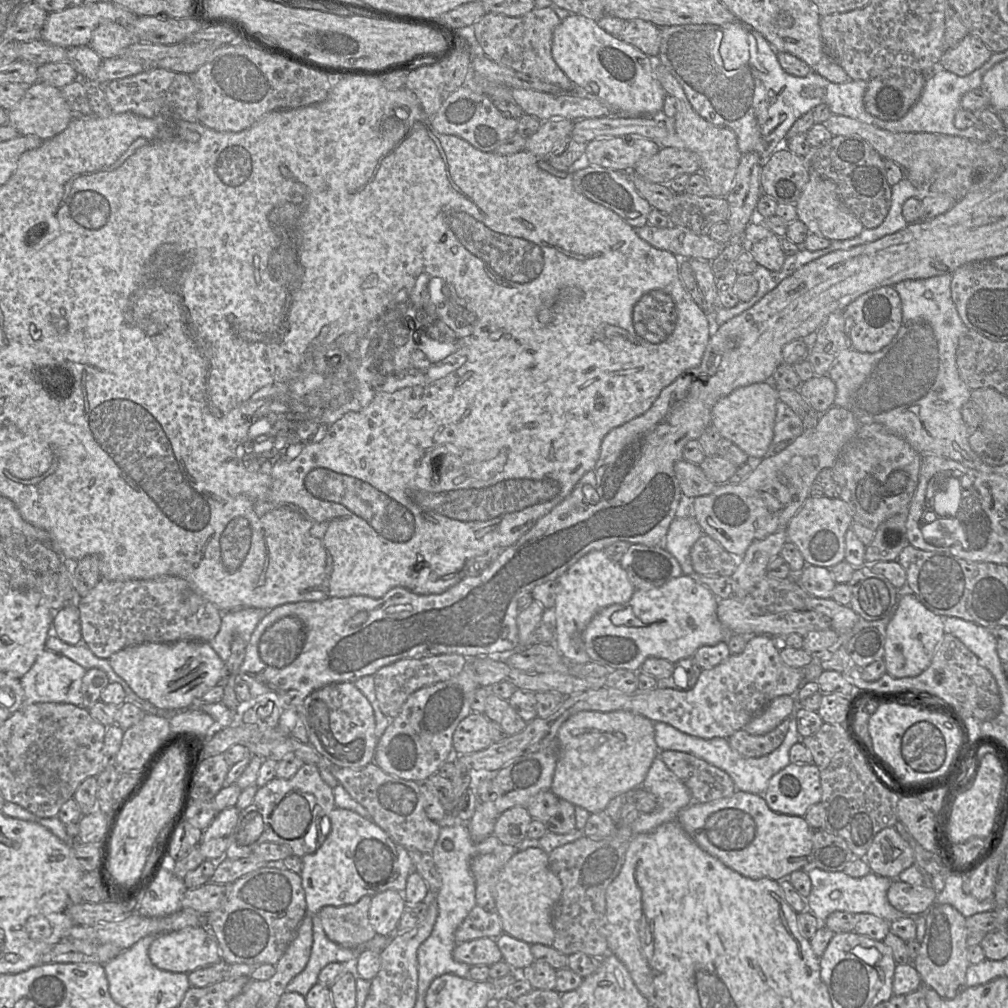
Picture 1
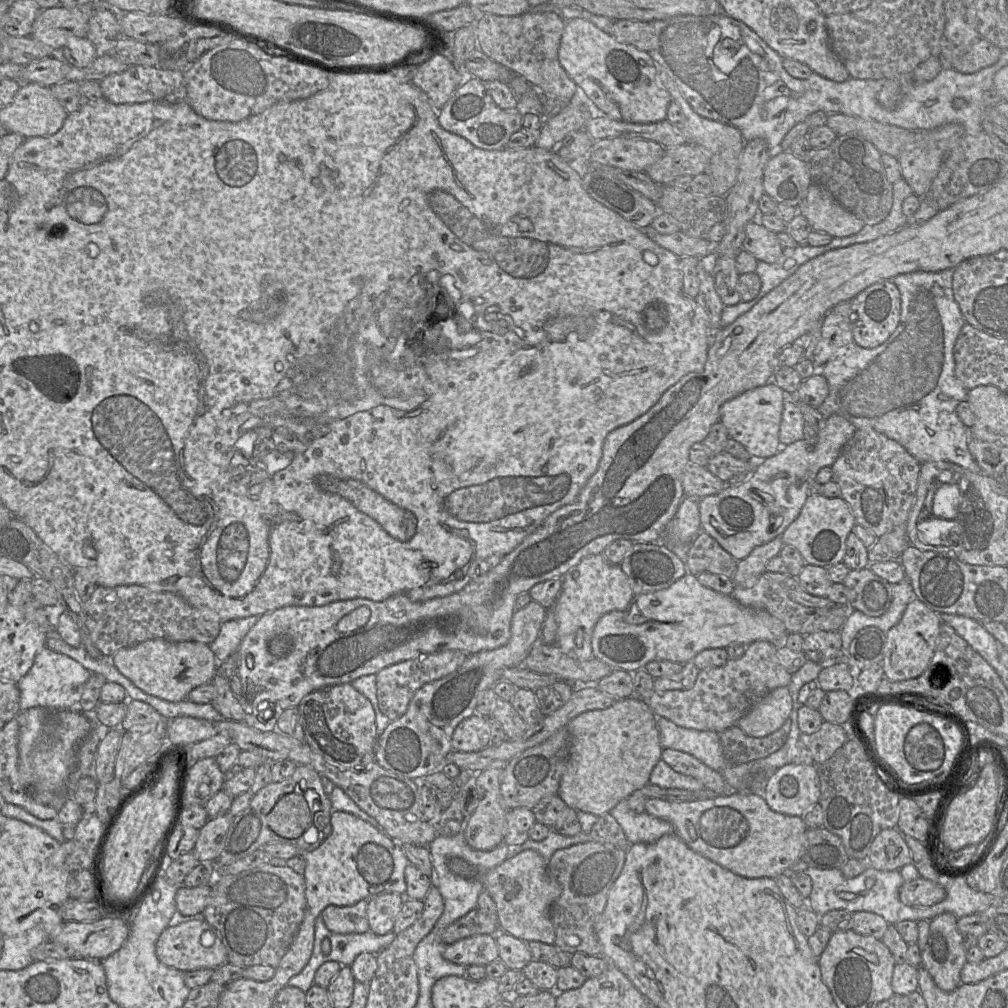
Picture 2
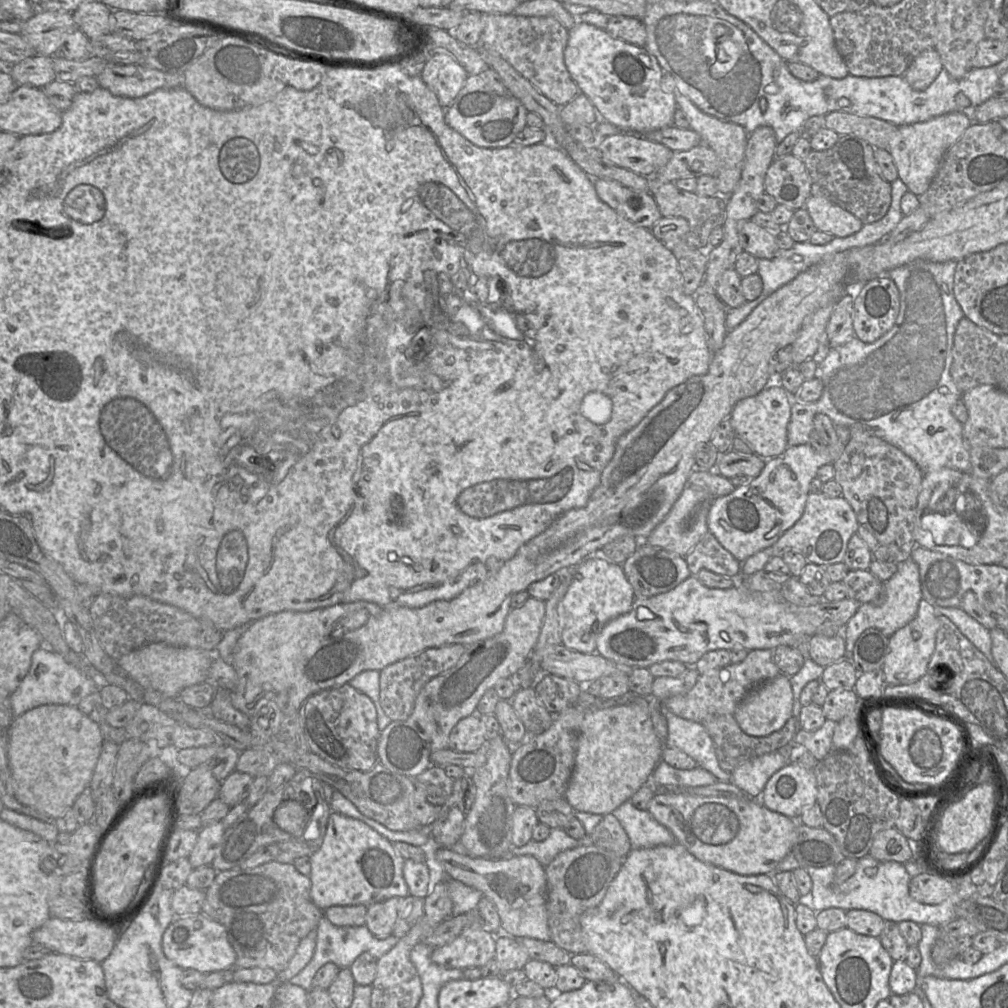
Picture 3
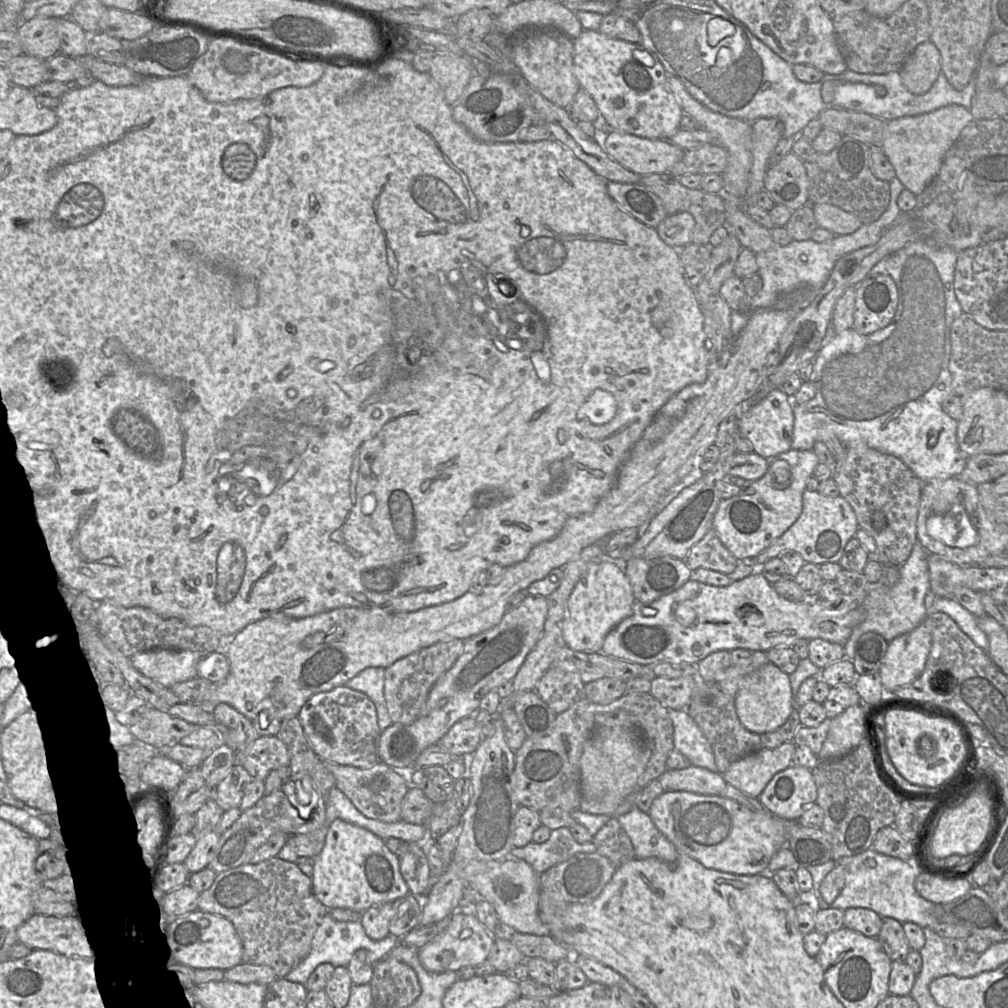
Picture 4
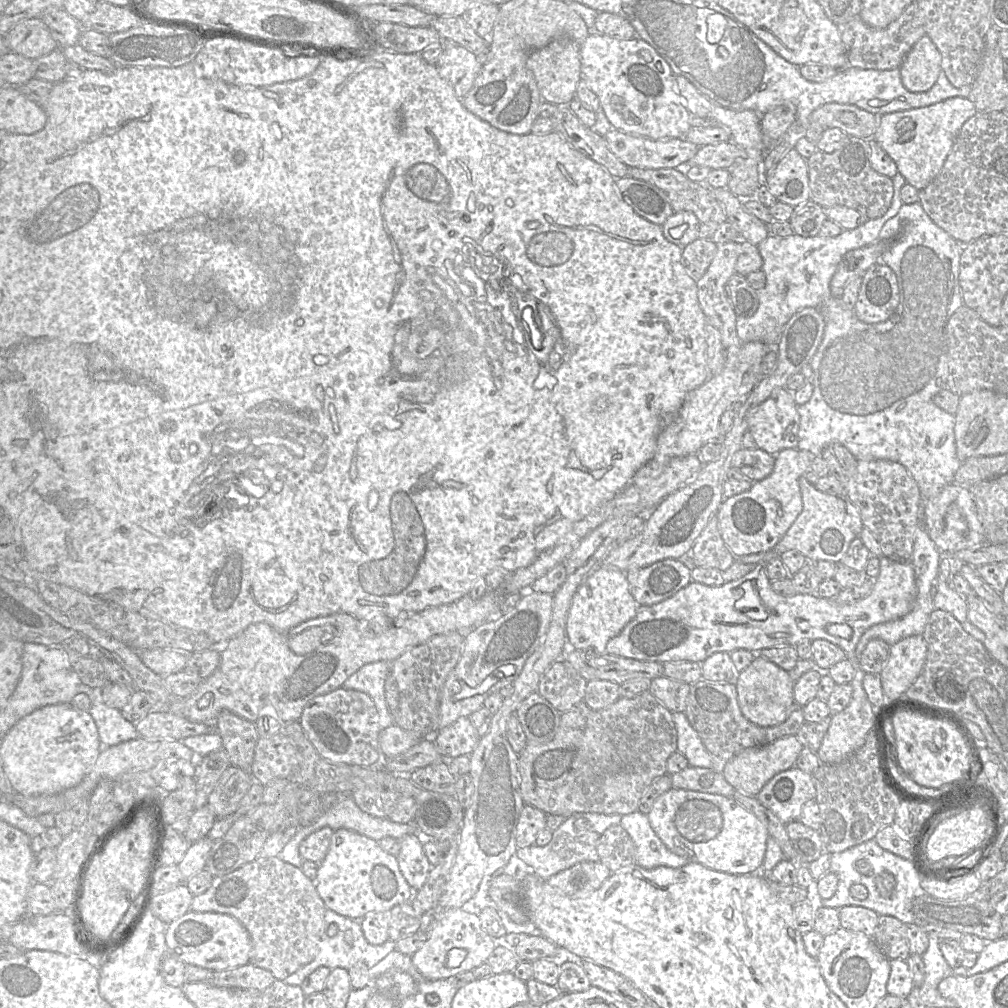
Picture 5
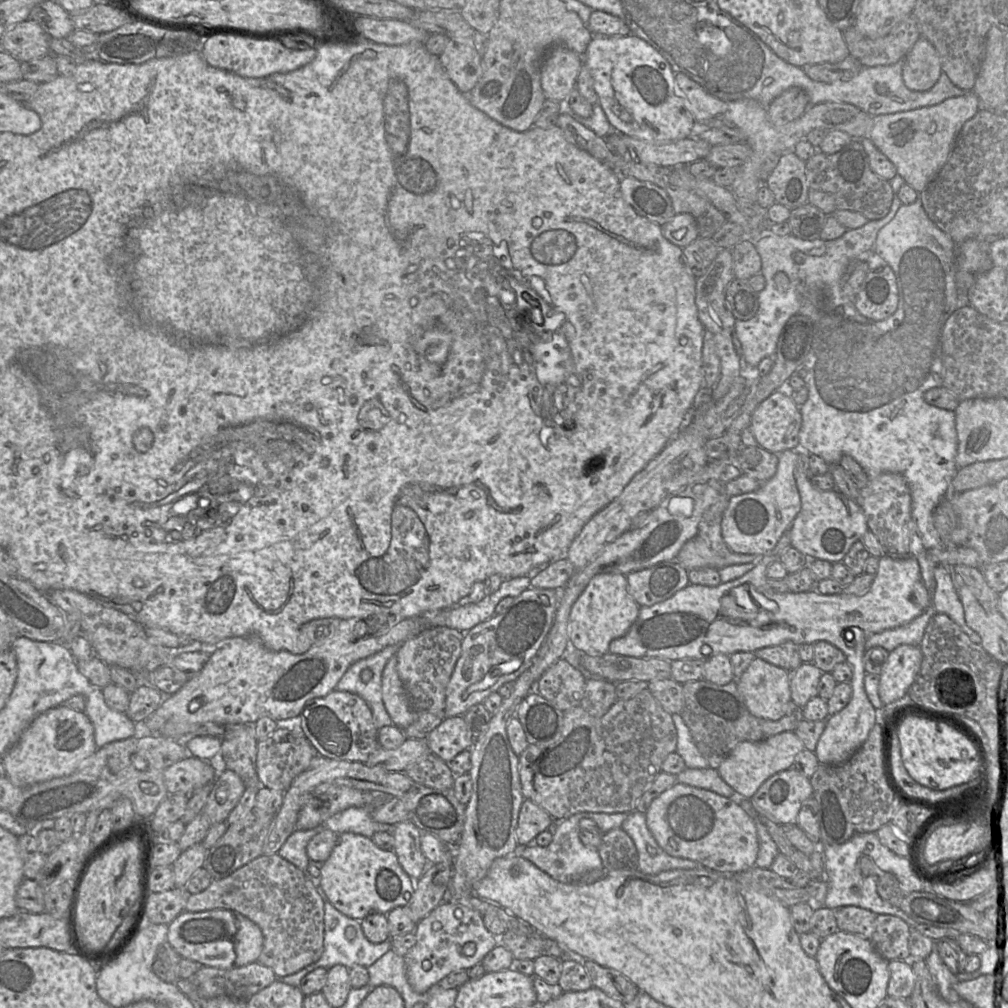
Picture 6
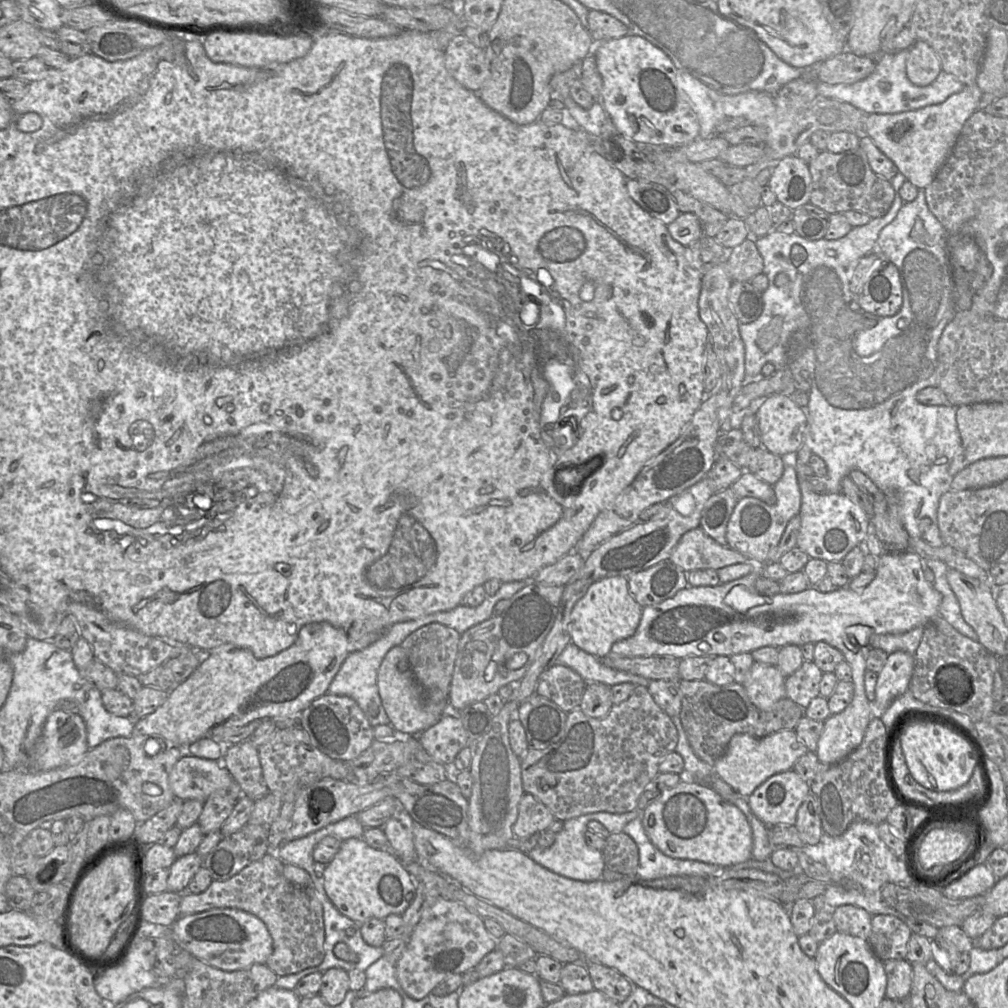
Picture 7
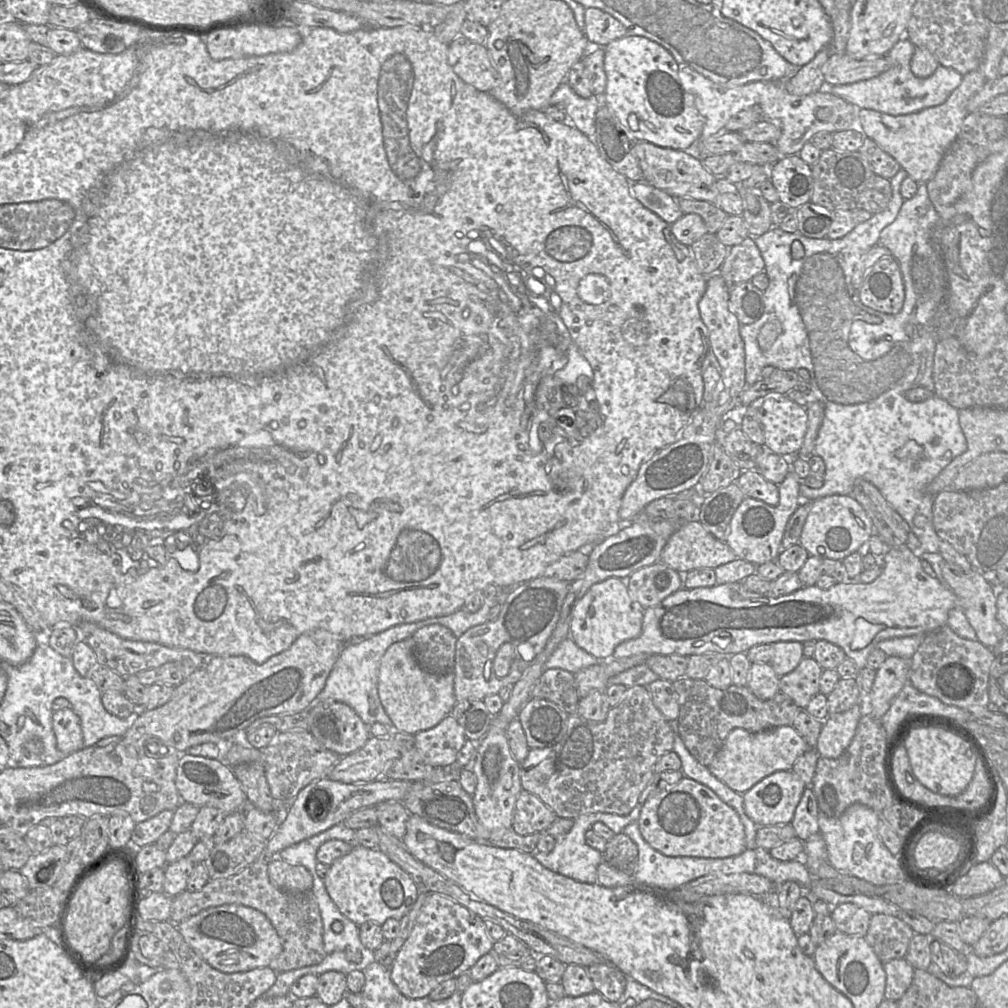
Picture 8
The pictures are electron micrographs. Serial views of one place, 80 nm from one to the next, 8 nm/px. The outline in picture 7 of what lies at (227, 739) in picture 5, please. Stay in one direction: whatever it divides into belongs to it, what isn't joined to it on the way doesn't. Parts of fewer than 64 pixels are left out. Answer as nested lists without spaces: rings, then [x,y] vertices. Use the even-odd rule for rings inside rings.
[[[249,739],[228,746],[222,757],[222,765],[238,783],[242,795],[255,801],[270,792],[262,774],[257,747]]]

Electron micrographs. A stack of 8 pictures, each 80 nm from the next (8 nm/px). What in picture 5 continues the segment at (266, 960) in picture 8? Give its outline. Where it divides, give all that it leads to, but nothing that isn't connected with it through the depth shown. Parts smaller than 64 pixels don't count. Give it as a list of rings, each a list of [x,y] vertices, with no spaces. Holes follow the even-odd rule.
[[[189,911],[167,925],[166,945],[170,953],[185,964],[215,971],[236,968],[249,963],[252,949],[250,936],[234,917],[217,912]]]

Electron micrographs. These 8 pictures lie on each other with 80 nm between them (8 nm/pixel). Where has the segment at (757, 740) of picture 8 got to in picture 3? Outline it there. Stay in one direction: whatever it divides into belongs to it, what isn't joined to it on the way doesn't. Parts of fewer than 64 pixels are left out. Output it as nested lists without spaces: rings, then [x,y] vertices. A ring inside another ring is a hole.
[[[773,751],[748,760],[731,772],[731,782],[750,798],[760,799],[769,778],[786,766],[788,758]]]

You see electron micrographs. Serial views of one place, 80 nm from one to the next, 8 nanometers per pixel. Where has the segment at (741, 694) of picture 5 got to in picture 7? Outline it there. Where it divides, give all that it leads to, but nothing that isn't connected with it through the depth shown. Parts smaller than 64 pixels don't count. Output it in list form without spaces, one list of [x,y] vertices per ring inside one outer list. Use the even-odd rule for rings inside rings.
[[[754,661],[742,685],[748,698],[758,709],[769,711],[780,699],[786,697],[785,678],[776,666]]]

